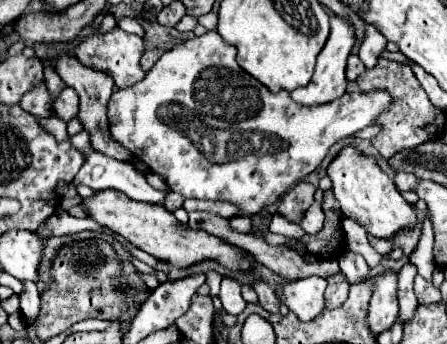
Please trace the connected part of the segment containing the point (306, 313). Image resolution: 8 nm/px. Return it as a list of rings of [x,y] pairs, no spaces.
[[[319,276],[287,282],[281,292],[281,302],[299,320],[309,322],[309,320],[317,318],[319,312],[325,308],[325,304],[323,304],[325,288],[327,288],[327,280],[319,278]]]

